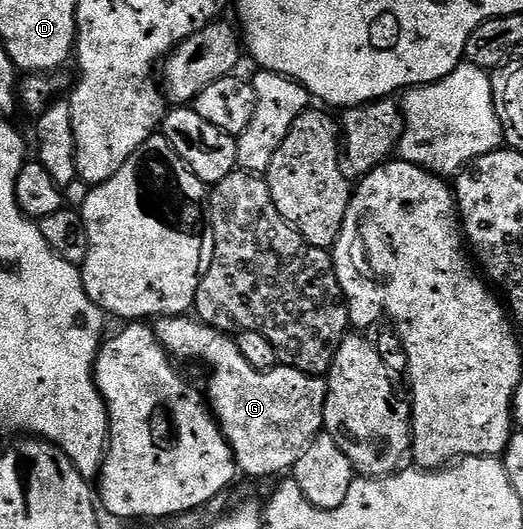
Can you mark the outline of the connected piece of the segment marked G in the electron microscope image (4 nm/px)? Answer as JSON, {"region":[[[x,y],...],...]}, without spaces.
{"region":[[[192,315],[178,317],[161,317],[155,322],[156,337],[164,345],[173,358],[197,357],[208,364],[208,373],[212,382],[206,388],[206,400],[211,408],[212,416],[224,432],[224,438],[230,443],[232,454],[236,460],[237,470],[248,477],[272,477],[275,473],[295,470],[298,459],[310,447],[315,437],[324,429],[324,408],[328,394],[328,382],[324,377],[312,377],[297,369],[277,367],[265,373],[250,367],[246,359],[242,359],[242,351],[238,351],[235,340],[219,329],[205,325],[203,321]]]}

